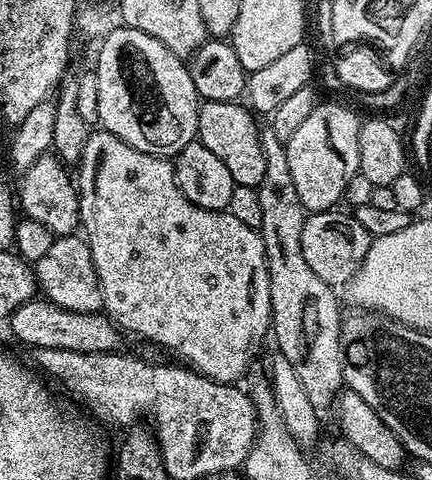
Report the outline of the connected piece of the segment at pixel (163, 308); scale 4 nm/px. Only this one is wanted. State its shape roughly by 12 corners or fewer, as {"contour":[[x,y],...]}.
{"contour":[[90,131],[104,311],[238,383],[271,332],[260,231]]}

